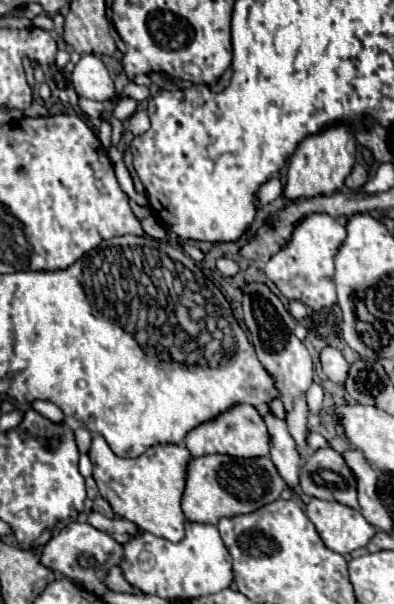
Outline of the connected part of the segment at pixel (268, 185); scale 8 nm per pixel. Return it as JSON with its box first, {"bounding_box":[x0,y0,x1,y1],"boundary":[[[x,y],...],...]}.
{"bounding_box":[256,177,282,205],"boundary":[[[272,177],[272,179],[268,179],[266,183],[262,183],[262,185],[258,187],[258,191],[256,191],[256,201],[258,201],[260,205],[266,205],[266,203],[274,201],[280,193],[282,193],[280,181],[278,181],[276,177]]]}

